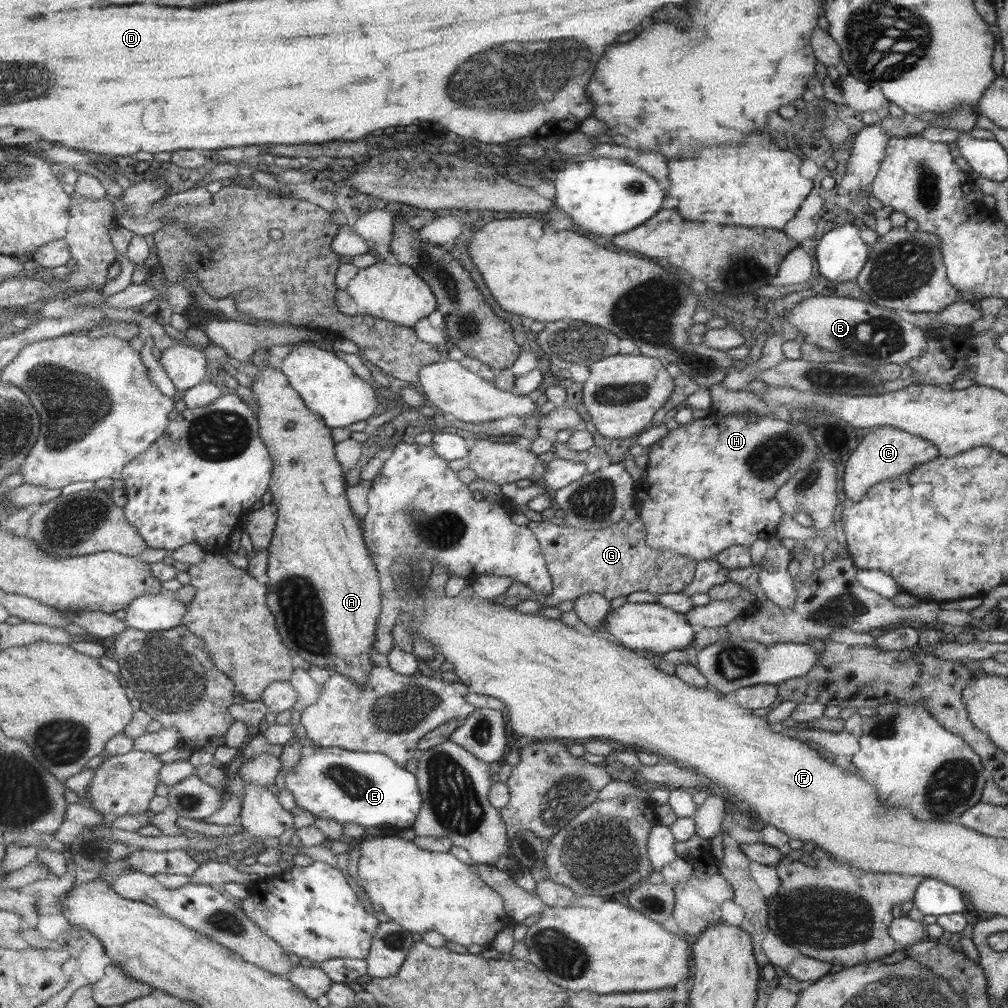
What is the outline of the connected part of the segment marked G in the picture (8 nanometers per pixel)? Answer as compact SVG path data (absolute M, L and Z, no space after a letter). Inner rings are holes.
M637 519L632 522L620 520L601 530L579 530L565 525L554 525L549 523L549 520L529 521L527 527L535 535L545 568L550 574L551 593L547 597L537 595L526 585L515 582L509 588L506 597L519 597L521 601L534 600L541 603L541 608L555 607L567 600L575 601L581 594L591 594L591 592L603 596L607 601L618 597L626 598L633 592L648 592L655 595L679 593L686 589L687 584L690 584L695 576L695 561L670 550L653 550L647 546L643 538L643 525Z

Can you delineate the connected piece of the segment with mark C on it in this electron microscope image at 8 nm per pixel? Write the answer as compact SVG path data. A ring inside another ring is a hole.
M879 426L862 438L855 450L845 462L843 468L843 492L848 503L862 500L870 487L885 480L896 480L899 476L912 472L924 462L934 460L938 450L934 443L919 438L907 431L897 430L893 426Z

